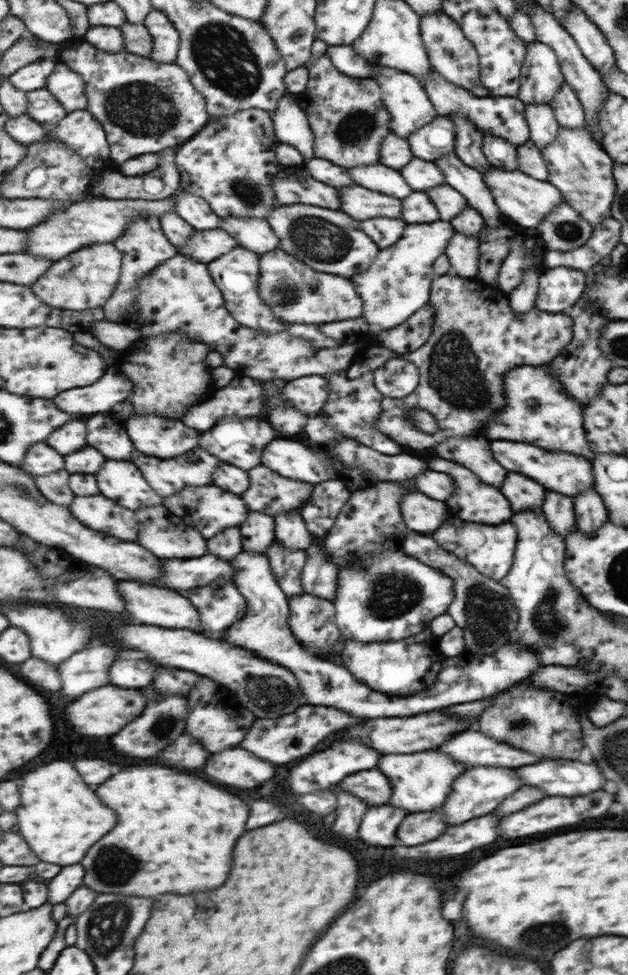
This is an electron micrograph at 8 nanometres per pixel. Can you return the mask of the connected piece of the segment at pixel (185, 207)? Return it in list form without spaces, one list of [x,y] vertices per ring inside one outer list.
[[[181,189],[174,194],[174,199],[177,200],[177,204],[175,204],[175,213],[189,222],[189,224],[192,224],[197,231],[220,228],[220,216],[212,210],[209,202],[207,202],[207,200],[205,200],[203,197]]]

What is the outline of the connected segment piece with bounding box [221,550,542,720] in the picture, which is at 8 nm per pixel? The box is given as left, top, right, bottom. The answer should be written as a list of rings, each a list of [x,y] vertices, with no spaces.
[[[244,550],[231,561],[237,571],[234,581],[248,602],[248,614],[242,620],[234,622],[226,635],[221,636],[221,640],[238,647],[245,647],[256,655],[292,670],[300,680],[302,689],[305,686],[305,696],[309,704],[337,706],[339,710],[345,710],[365,720],[383,718],[383,716],[413,716],[429,710],[439,710],[451,704],[473,702],[494,696],[497,692],[513,686],[517,680],[527,678],[531,672],[542,666],[536,654],[527,647],[519,643],[507,643],[495,653],[483,655],[481,658],[479,656],[475,658],[473,654],[466,651],[453,658],[447,658],[443,662],[443,670],[437,674],[437,680],[431,686],[419,690],[417,694],[389,696],[383,692],[375,692],[361,680],[357,684],[357,678],[345,666],[321,659],[302,646],[289,625],[291,613],[289,597],[275,577],[267,555]]]

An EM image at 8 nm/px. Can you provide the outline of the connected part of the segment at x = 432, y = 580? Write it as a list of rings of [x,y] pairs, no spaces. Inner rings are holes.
[[[383,551],[382,557],[339,568],[334,600],[336,623],[344,640],[389,642],[428,630],[435,616],[446,613],[454,600],[454,582],[437,569],[413,560],[402,551]]]

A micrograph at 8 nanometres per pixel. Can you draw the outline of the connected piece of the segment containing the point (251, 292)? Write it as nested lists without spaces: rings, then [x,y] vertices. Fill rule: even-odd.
[[[237,247],[224,254],[221,258],[217,258],[208,264],[211,276],[216,285],[222,290],[226,307],[229,312],[240,322],[241,326],[254,328],[258,332],[289,332],[291,336],[297,338],[305,338],[305,340],[315,340],[317,348],[341,348],[340,342],[335,342],[333,338],[325,336],[319,326],[311,326],[311,324],[291,324],[283,322],[267,306],[260,297],[258,286],[260,285],[260,255],[245,247]]]

